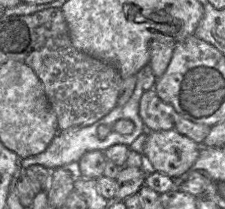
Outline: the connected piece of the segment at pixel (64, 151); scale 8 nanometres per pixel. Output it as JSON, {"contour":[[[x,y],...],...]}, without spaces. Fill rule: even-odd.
{"contour":[[[136,76],[135,89],[125,105],[115,106],[107,115],[90,126],[59,131],[44,152],[33,157],[21,159],[20,166],[25,170],[33,165],[42,165],[52,171],[60,167],[70,167],[72,163],[78,163],[81,157],[90,151],[98,150],[104,152],[115,144],[123,144],[130,147],[136,138],[146,131],[146,127],[139,116],[139,104],[143,92],[142,79]],[[120,119],[127,119],[133,122],[134,130],[132,133],[122,135],[114,131],[114,124]]]}

